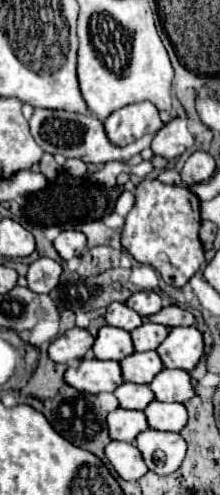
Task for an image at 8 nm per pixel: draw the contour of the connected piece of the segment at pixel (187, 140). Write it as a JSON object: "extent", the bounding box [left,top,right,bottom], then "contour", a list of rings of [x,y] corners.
{"extent":[152,118,194,160],"contour":[[[174,118],[152,140],[152,152],[166,160],[174,160],[194,144],[194,136],[186,126],[186,118]]]}

